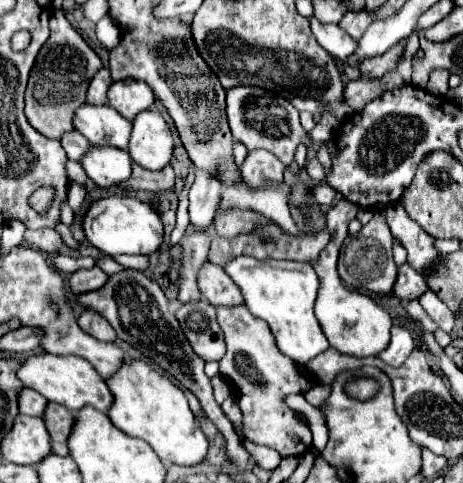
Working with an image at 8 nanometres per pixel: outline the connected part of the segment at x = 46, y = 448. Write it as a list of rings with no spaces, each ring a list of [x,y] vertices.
[[[19,414],[11,432],[3,438],[3,460],[13,464],[37,464],[51,452],[49,434],[43,420]]]

